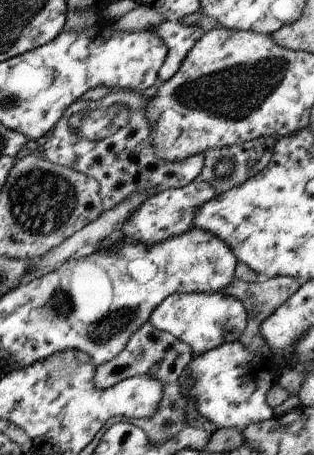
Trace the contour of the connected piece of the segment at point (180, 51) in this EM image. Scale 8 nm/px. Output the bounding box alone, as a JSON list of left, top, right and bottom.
[151,19,205,83]

